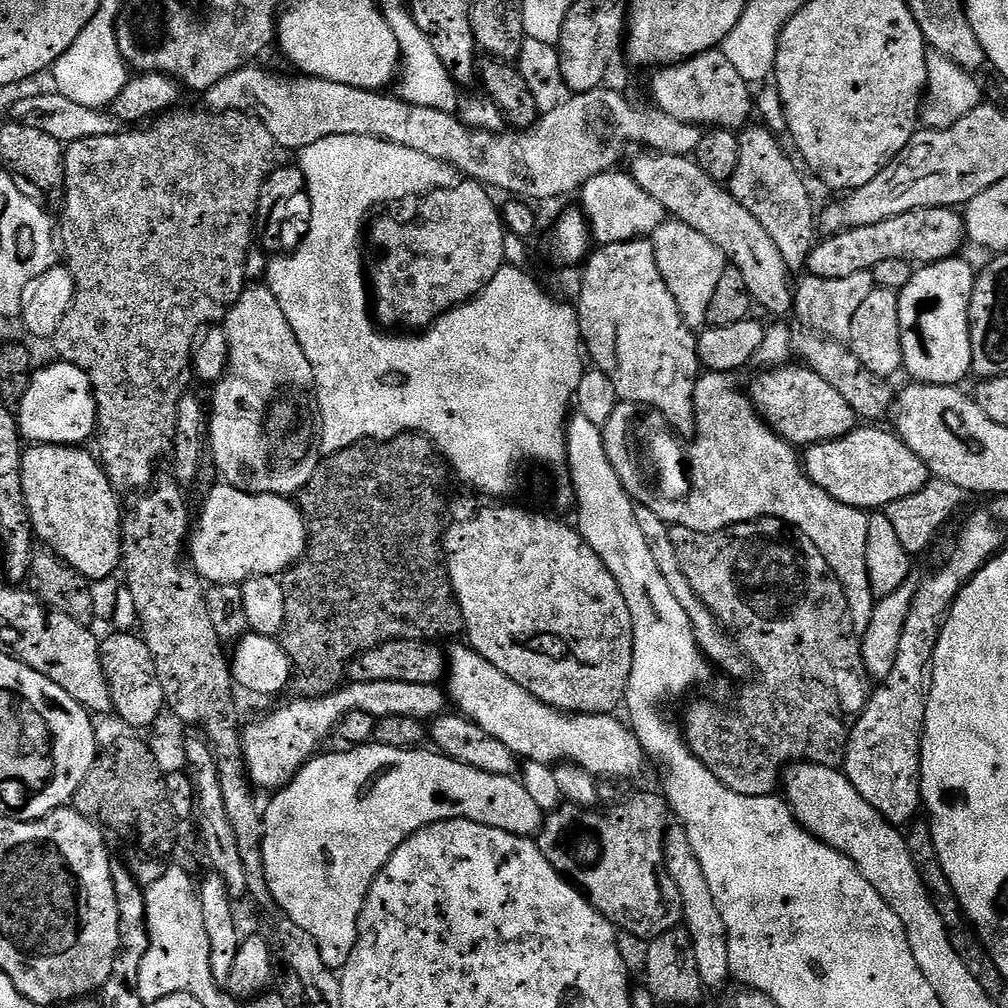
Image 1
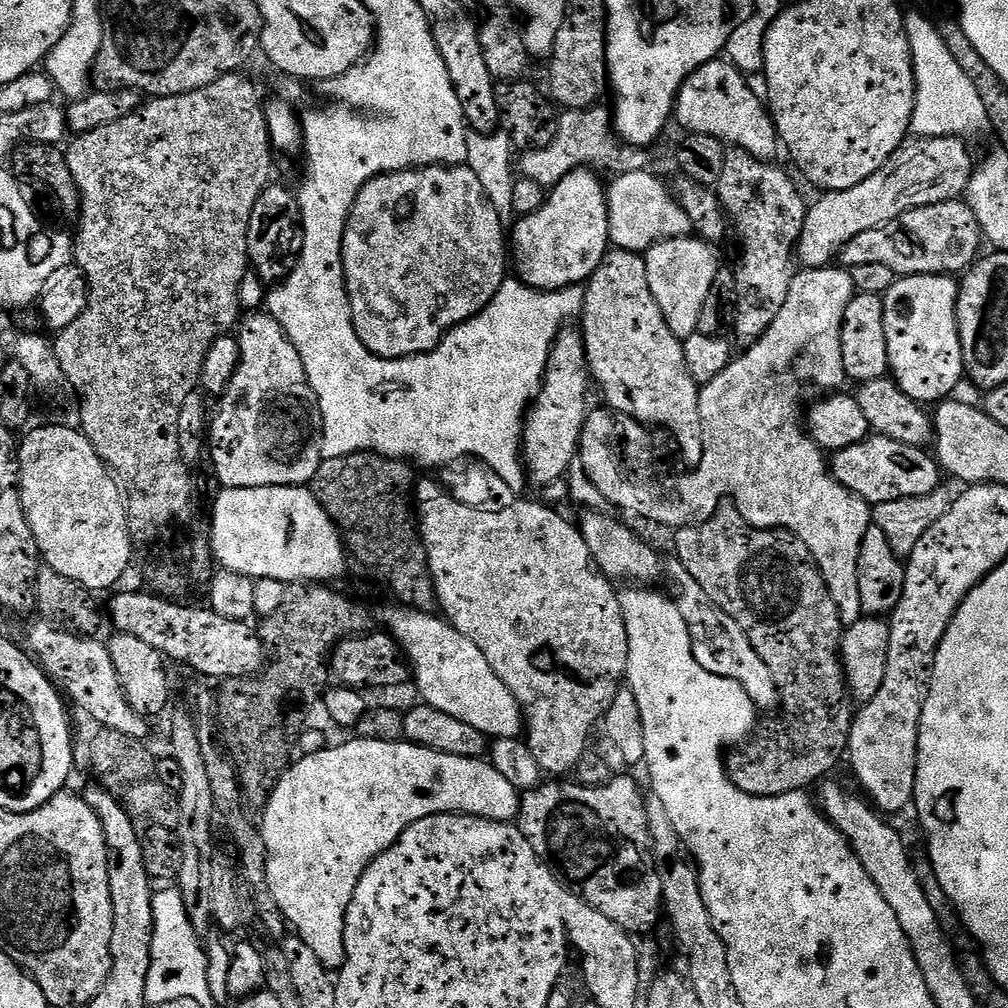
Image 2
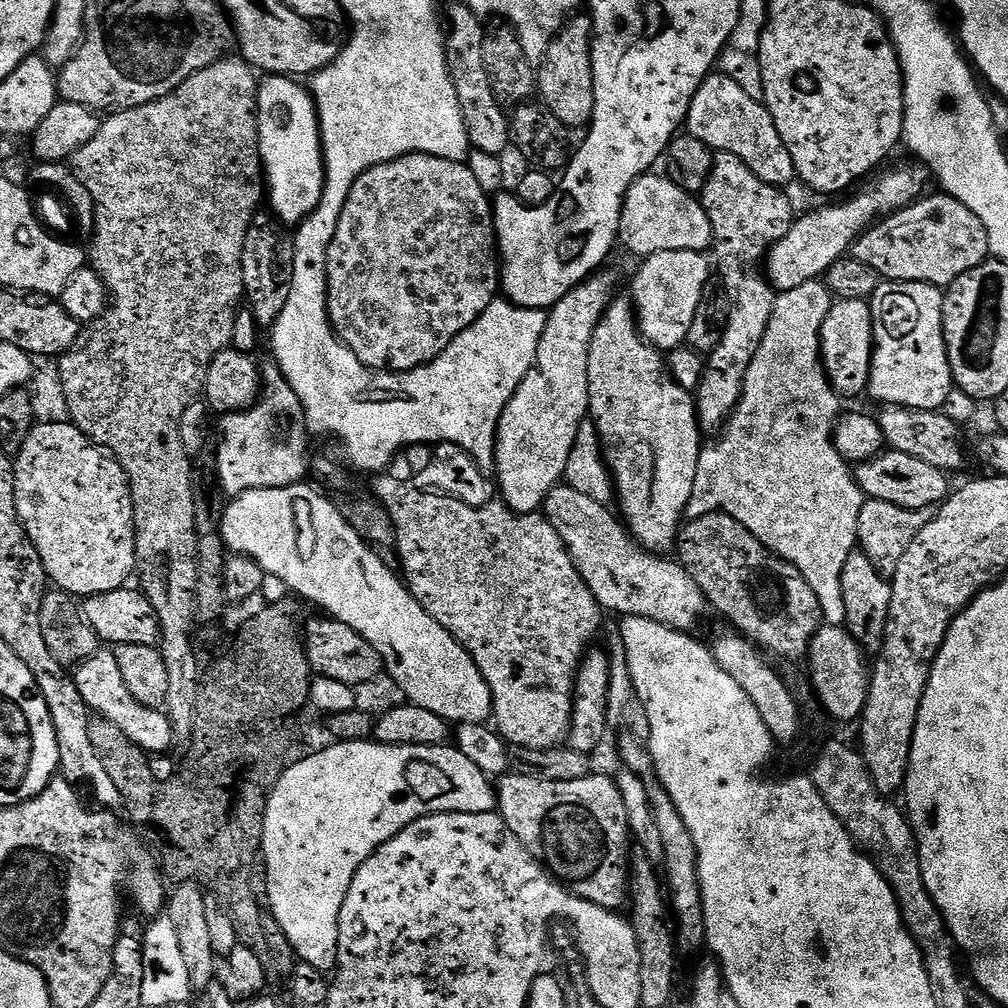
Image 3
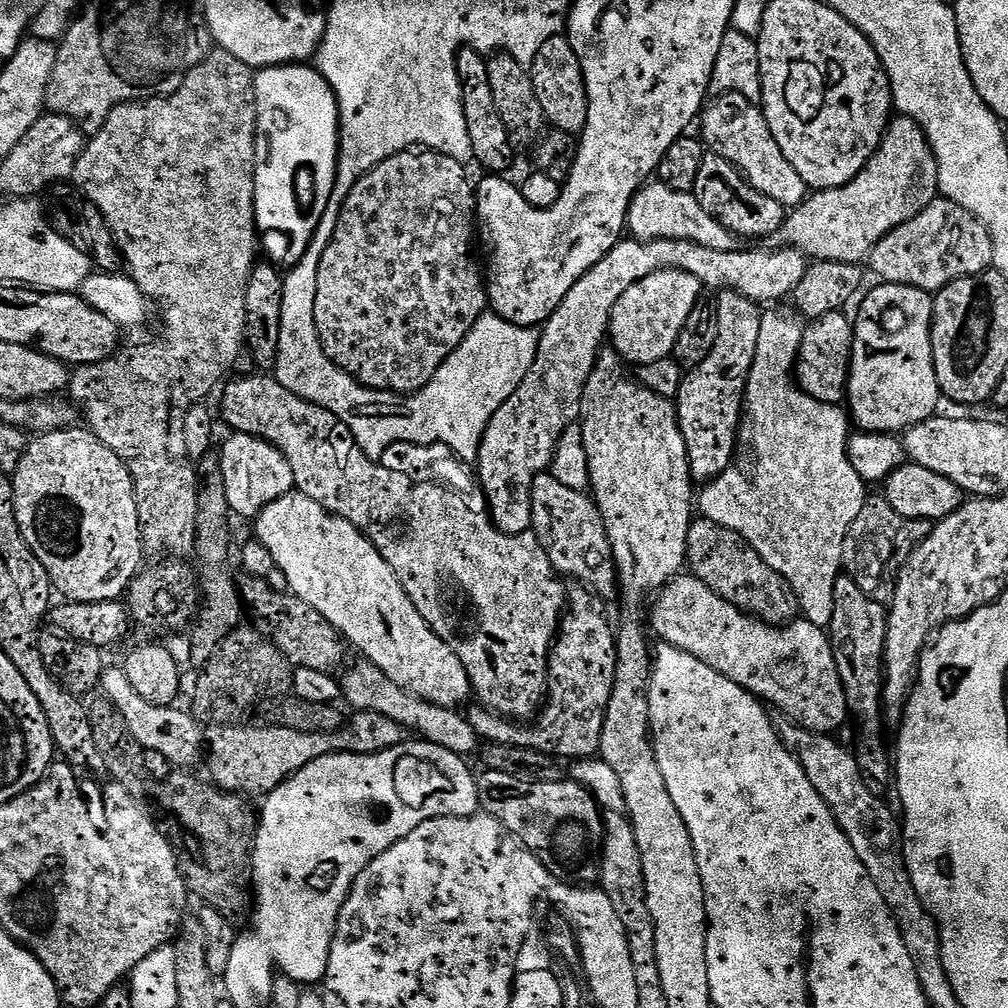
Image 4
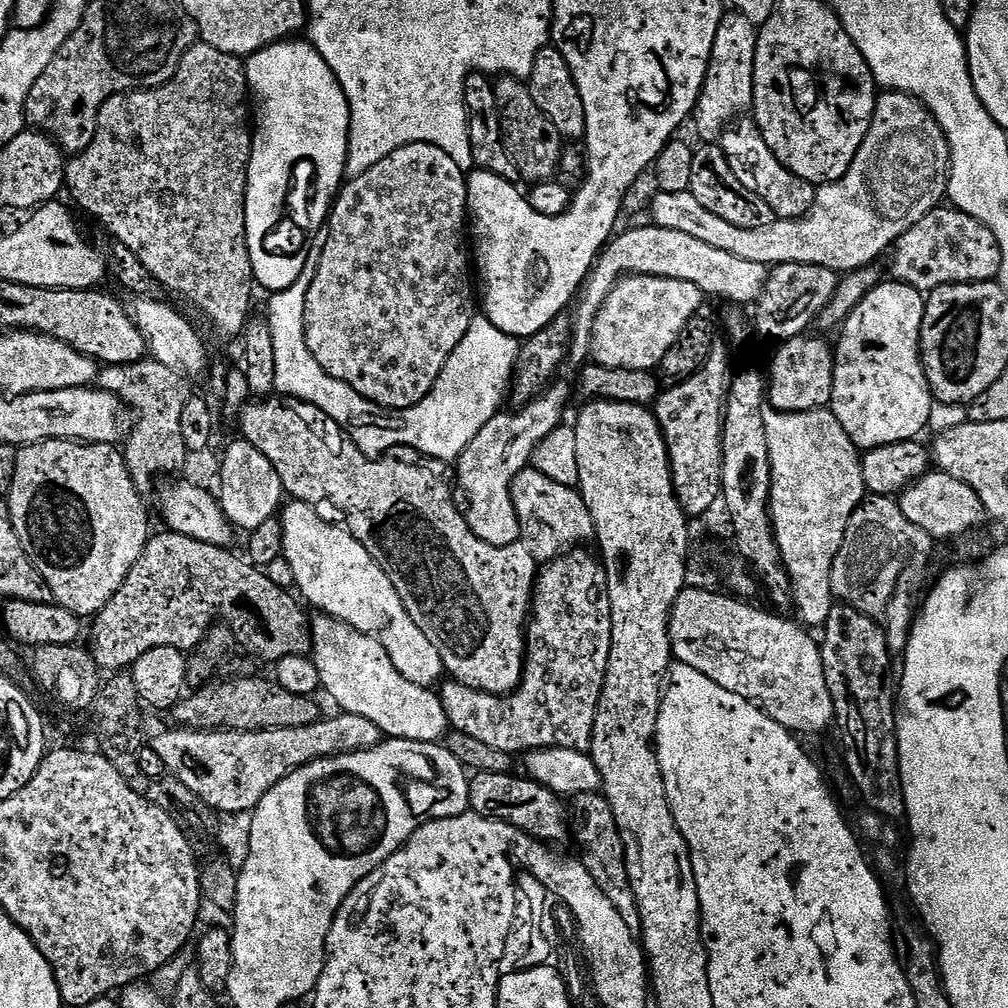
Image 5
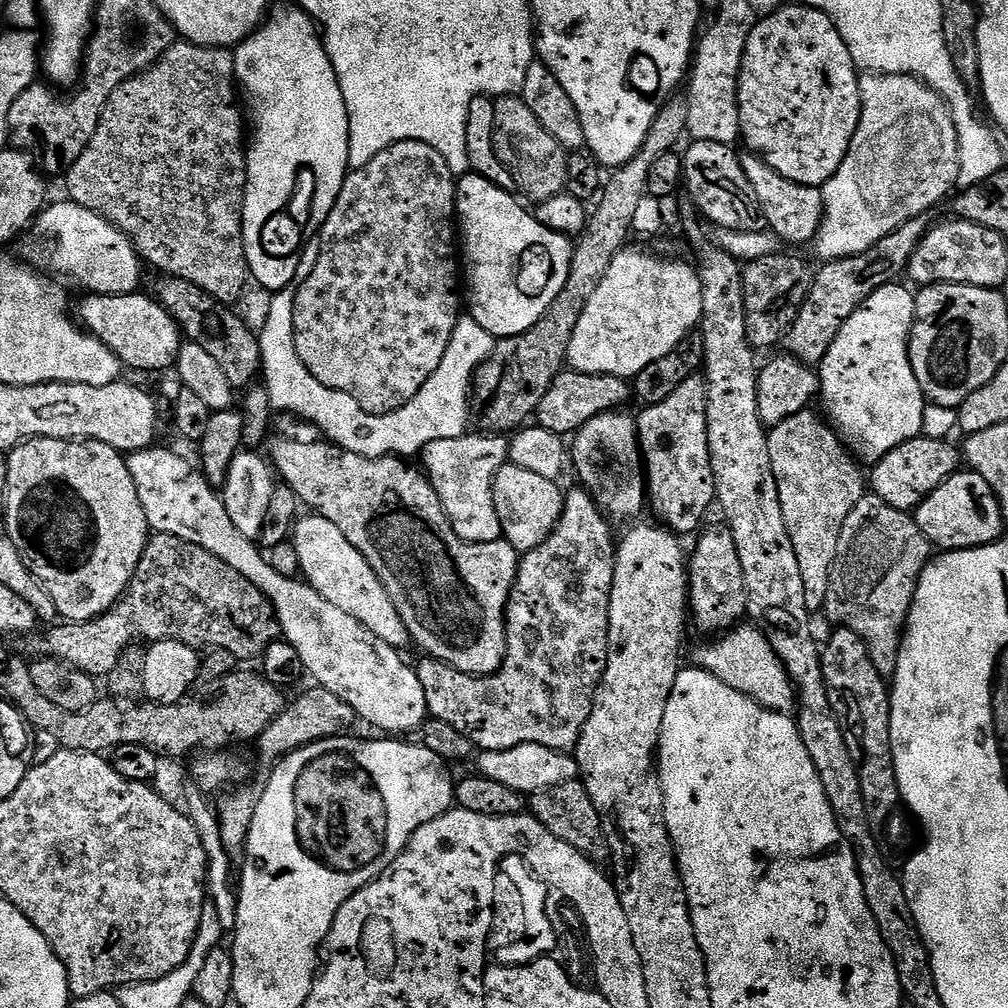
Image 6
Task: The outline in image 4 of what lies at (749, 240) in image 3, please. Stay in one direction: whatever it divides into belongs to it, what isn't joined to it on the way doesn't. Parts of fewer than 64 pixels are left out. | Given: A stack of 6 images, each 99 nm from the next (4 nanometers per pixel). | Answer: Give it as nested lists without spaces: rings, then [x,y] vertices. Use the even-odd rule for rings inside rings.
[[[705,155],[702,170],[698,170],[694,195],[702,210],[706,210],[706,214],[718,218],[722,226],[726,226],[734,235],[741,238],[747,236],[770,238],[784,225],[786,209],[774,198],[766,198],[766,194],[754,190],[754,186],[748,184],[744,175],[721,156]],[[724,294],[718,300],[718,339],[714,342],[714,350],[710,350],[710,358],[685,375],[682,386],[674,398],[676,413],[680,422],[682,436],[686,438],[688,461],[692,471],[692,479],[703,486],[714,478],[718,478],[728,468],[733,467],[732,455],[736,452],[736,435],[742,432],[742,417],[746,412],[748,379],[754,366],[754,350],[758,350],[758,334],[762,330],[764,312],[761,305],[750,298],[739,294]]]

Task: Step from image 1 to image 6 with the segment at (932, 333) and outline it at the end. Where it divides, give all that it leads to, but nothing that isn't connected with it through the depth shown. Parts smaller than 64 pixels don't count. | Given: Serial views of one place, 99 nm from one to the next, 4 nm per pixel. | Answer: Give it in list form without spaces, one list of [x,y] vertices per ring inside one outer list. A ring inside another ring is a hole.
[[[893,282],[870,294],[863,306],[846,318],[842,330],[838,330],[838,338],[834,338],[826,358],[818,366],[818,396],[821,401],[824,399],[824,408],[832,415],[834,431],[853,457],[868,466],[877,464],[883,456],[890,454],[890,450],[894,450],[894,446],[902,446],[902,442],[910,442],[922,433],[926,401],[908,357],[908,339],[912,337],[912,319],[916,316],[916,297],[911,287],[903,288],[902,285]]]

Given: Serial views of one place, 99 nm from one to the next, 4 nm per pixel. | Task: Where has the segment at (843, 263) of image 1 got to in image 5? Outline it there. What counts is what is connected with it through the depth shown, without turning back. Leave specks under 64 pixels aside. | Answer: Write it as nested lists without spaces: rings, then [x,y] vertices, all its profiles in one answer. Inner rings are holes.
[[[951,206],[935,208],[922,222],[914,222],[906,234],[896,239],[891,249],[892,272],[901,284],[909,284],[921,294],[932,292],[935,288],[941,288],[947,284],[977,284],[983,280],[996,280],[1002,266],[1002,254],[1000,244],[994,238],[994,234],[982,222],[975,220],[970,214],[959,212]]]

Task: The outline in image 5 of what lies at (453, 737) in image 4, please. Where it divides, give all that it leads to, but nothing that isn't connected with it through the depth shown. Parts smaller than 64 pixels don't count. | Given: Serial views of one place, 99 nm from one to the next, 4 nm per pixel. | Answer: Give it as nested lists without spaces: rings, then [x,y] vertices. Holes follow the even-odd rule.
[[[316,614],[310,620],[312,626],[311,658],[318,666],[320,687],[337,705],[341,712],[358,714],[368,721],[374,722],[385,737],[394,740],[413,740],[434,744],[443,741],[450,731],[446,718],[446,710],[442,706],[439,695],[432,688],[418,686],[418,682],[410,682],[410,678],[402,678],[398,670],[394,670],[394,662],[390,662],[390,654],[374,638],[354,630],[346,622],[336,620],[332,616]]]

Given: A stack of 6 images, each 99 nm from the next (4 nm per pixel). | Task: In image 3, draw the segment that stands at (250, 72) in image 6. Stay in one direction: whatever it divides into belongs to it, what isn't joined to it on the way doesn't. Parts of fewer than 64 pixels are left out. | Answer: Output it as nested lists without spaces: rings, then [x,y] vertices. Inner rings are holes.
[[[269,75],[260,80],[258,126],[260,163],[264,166],[266,200],[277,220],[296,226],[318,206],[324,193],[324,146],[318,105],[309,89],[291,76]]]

